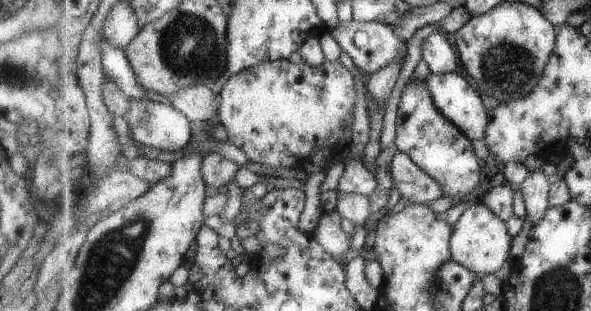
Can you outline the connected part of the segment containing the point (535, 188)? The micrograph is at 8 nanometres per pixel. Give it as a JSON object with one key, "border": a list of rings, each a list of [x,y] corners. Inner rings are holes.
{"border":[[[542,170],[528,172],[518,186],[524,198],[525,213],[531,225],[537,225],[551,209],[549,203],[551,186],[549,176],[547,177]]]}

